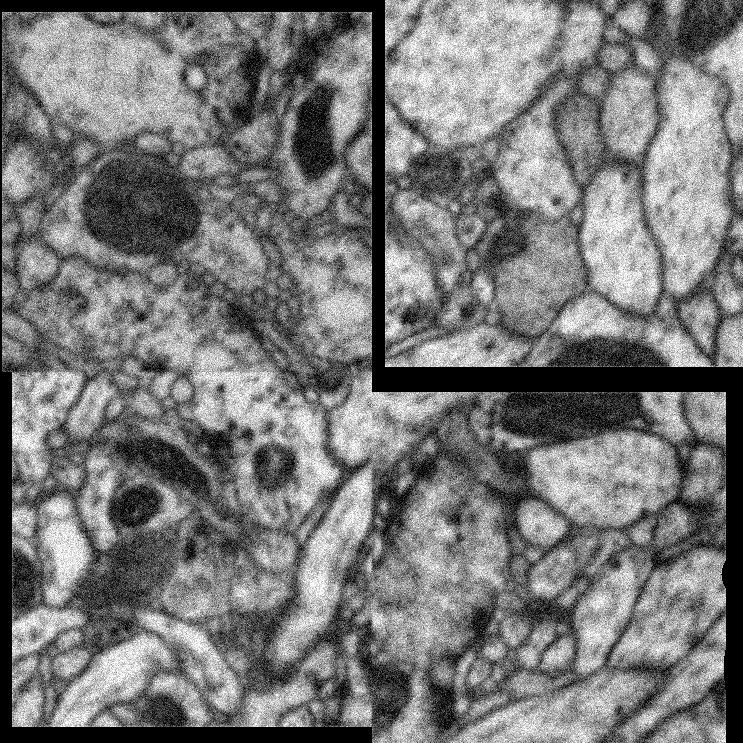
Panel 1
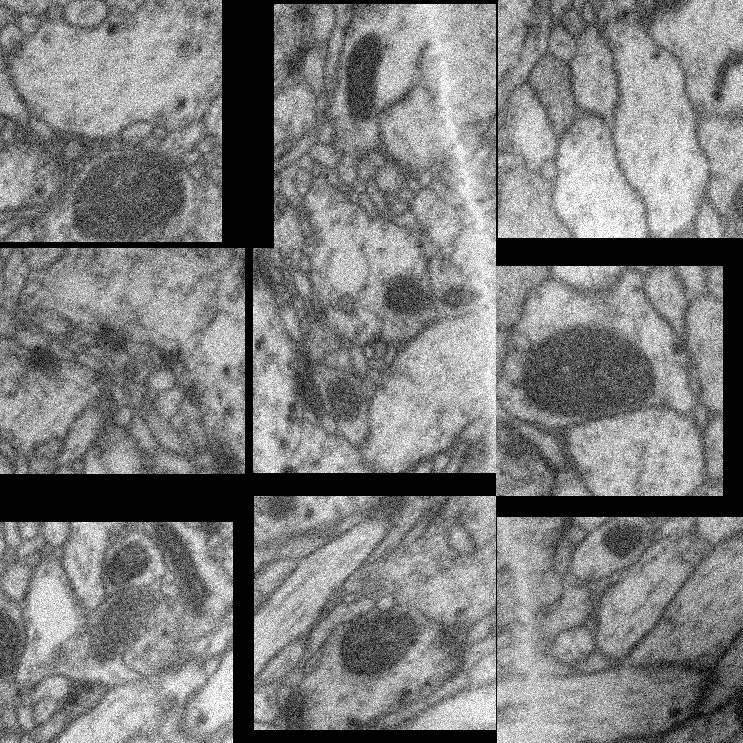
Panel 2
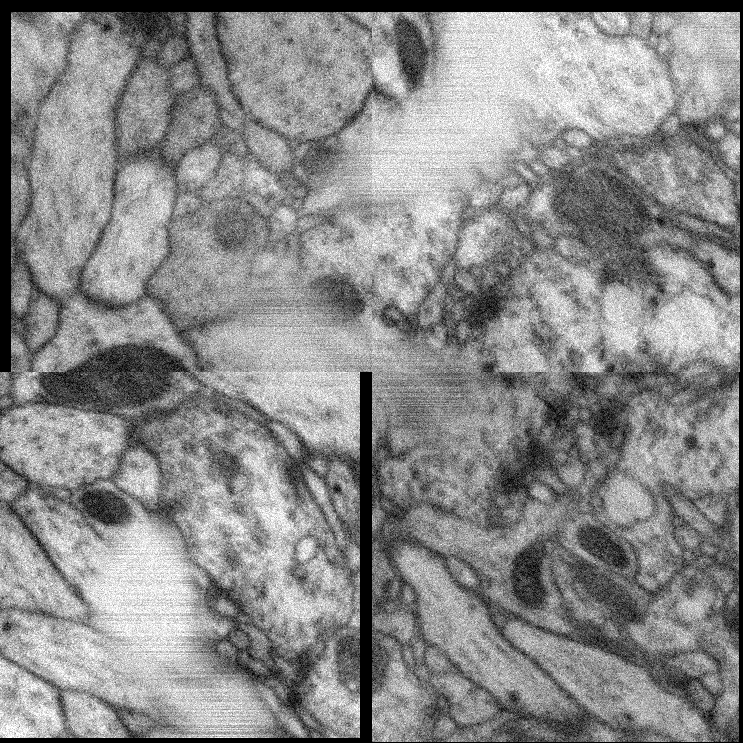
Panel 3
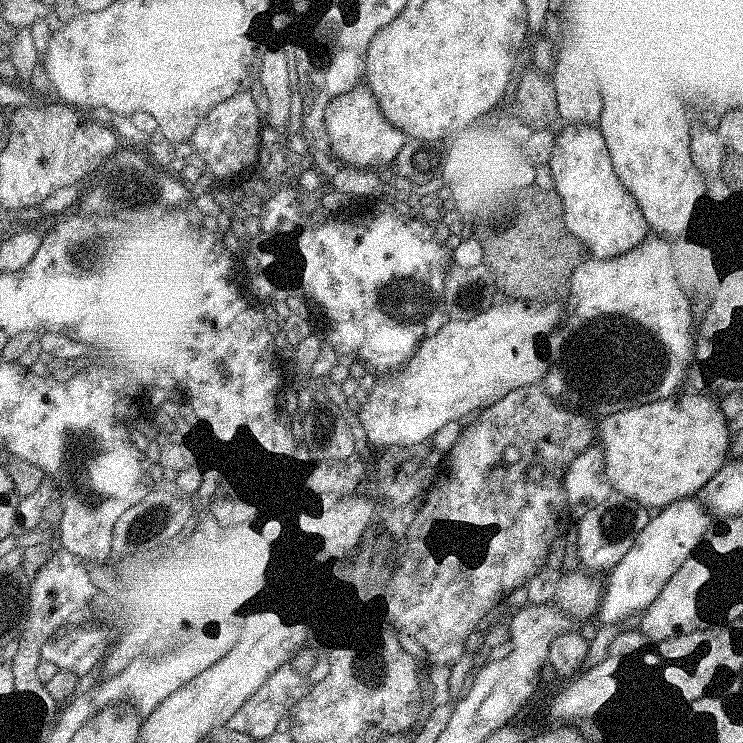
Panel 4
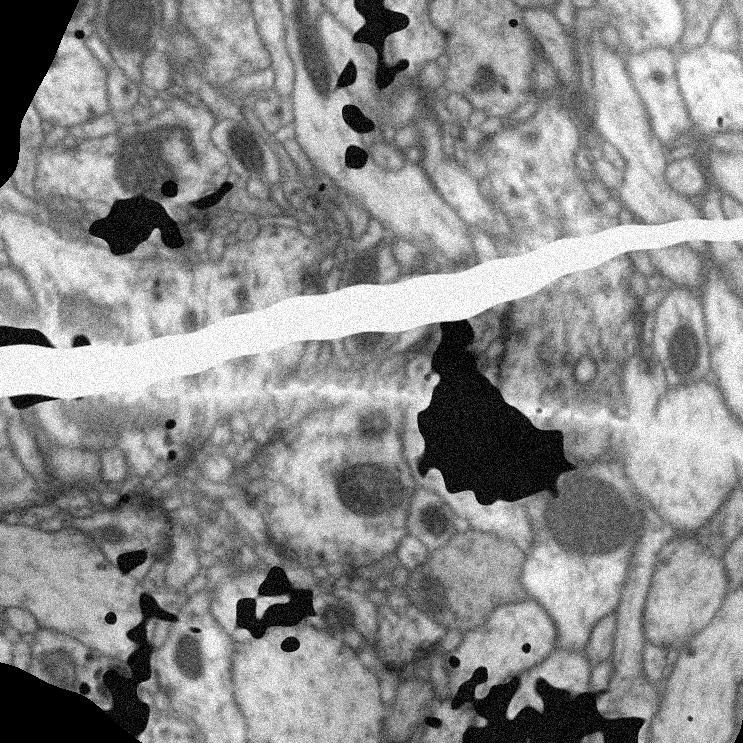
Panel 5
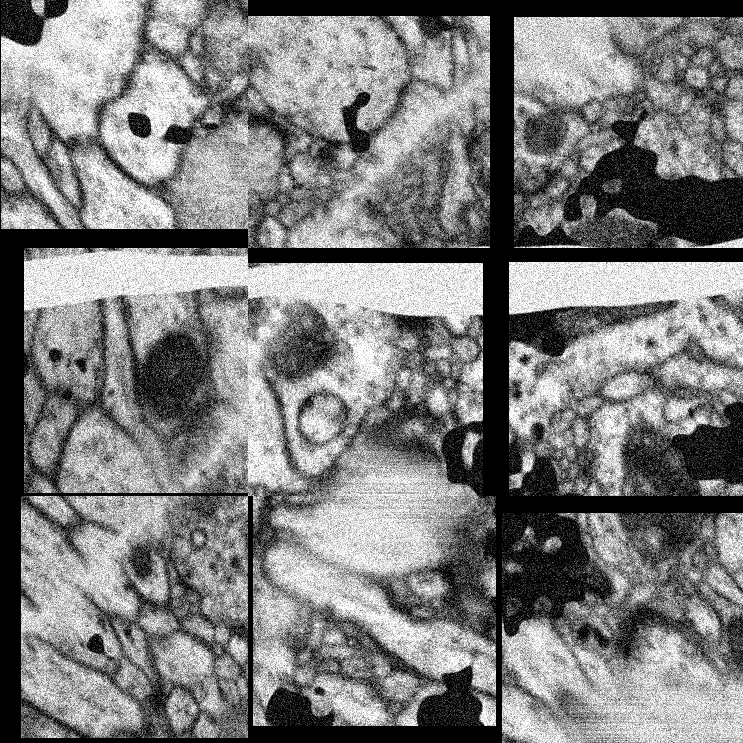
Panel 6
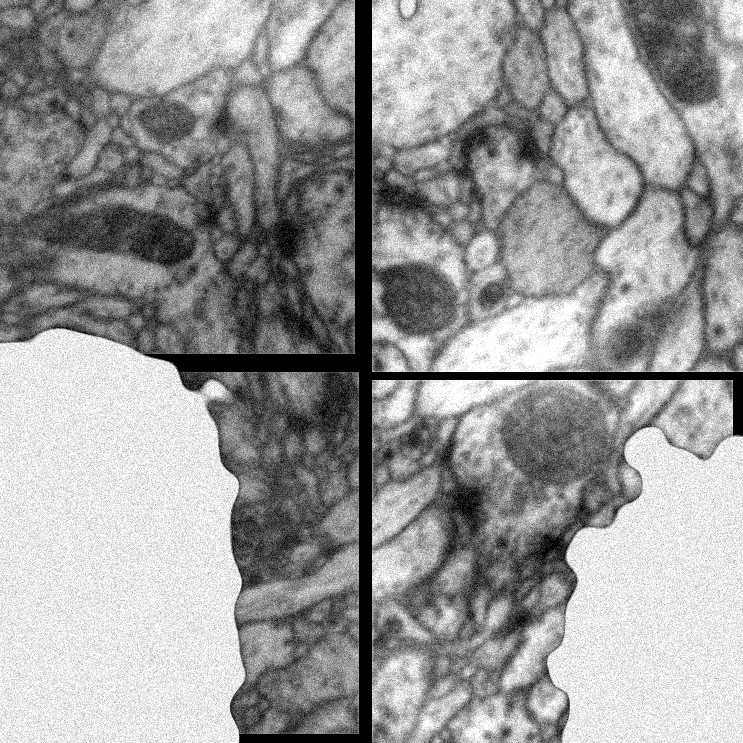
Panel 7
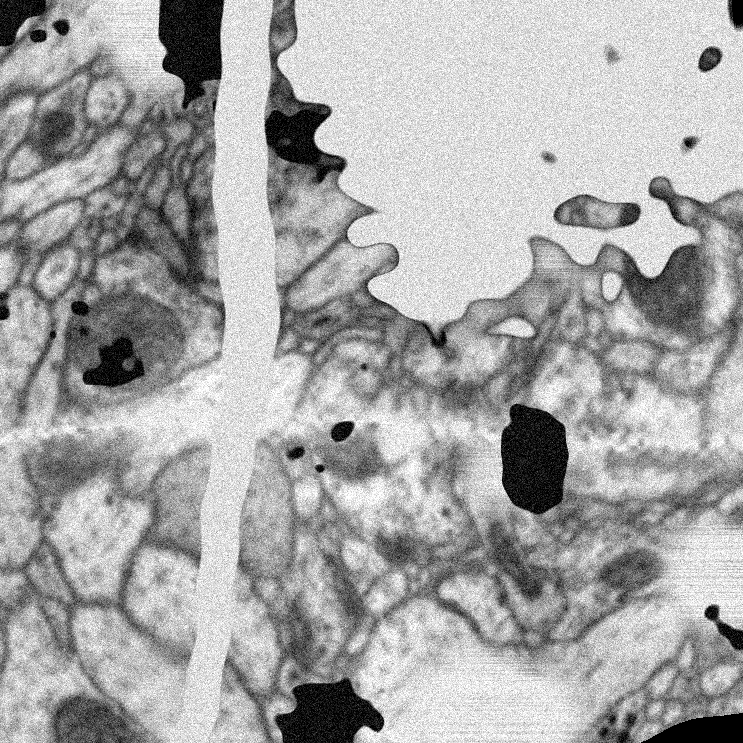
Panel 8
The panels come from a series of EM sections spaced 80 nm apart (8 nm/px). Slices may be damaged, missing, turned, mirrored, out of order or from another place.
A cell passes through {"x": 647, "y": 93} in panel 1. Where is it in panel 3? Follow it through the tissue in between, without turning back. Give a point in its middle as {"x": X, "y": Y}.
{"x": 144, "y": 111}

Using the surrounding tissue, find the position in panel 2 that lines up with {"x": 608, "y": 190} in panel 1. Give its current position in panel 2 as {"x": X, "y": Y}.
{"x": 585, "y": 156}

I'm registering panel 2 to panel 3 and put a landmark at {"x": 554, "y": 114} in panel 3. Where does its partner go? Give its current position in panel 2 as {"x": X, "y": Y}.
{"x": 155, "y": 108}

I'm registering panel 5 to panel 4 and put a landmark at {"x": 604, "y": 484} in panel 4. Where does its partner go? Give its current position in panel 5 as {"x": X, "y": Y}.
{"x": 655, "y": 385}

